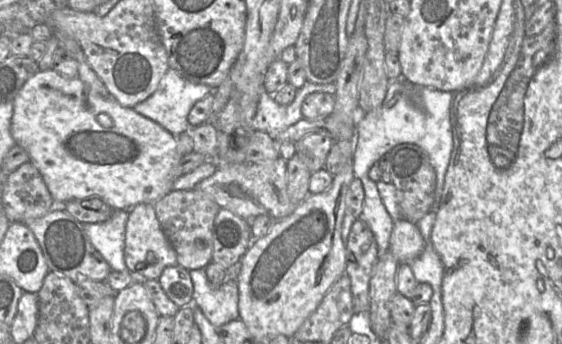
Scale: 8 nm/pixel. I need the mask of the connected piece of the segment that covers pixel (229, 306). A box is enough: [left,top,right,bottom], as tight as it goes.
[190,269,239,328]

